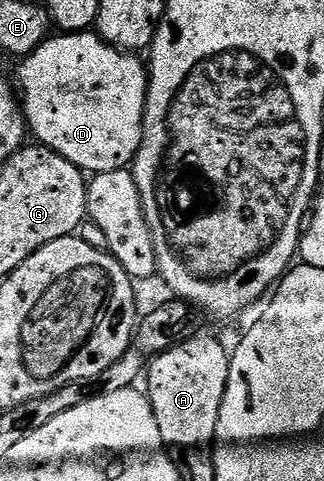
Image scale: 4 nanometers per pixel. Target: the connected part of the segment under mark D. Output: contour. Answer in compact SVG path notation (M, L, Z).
M68 31L63 35L49 36L48 40L42 42L29 57L25 57L19 62L20 89L24 92L22 112L31 136L33 133L36 136L33 138L39 144L45 145L66 159L70 159L70 163L74 163L79 169L83 169L85 174L95 175L115 169L128 169L136 160L136 153L140 150L140 144L144 138L144 104L148 98L148 71L145 62L143 60L140 62L136 57L139 56L128 51L121 51L115 45L109 45L107 41L92 31Z

